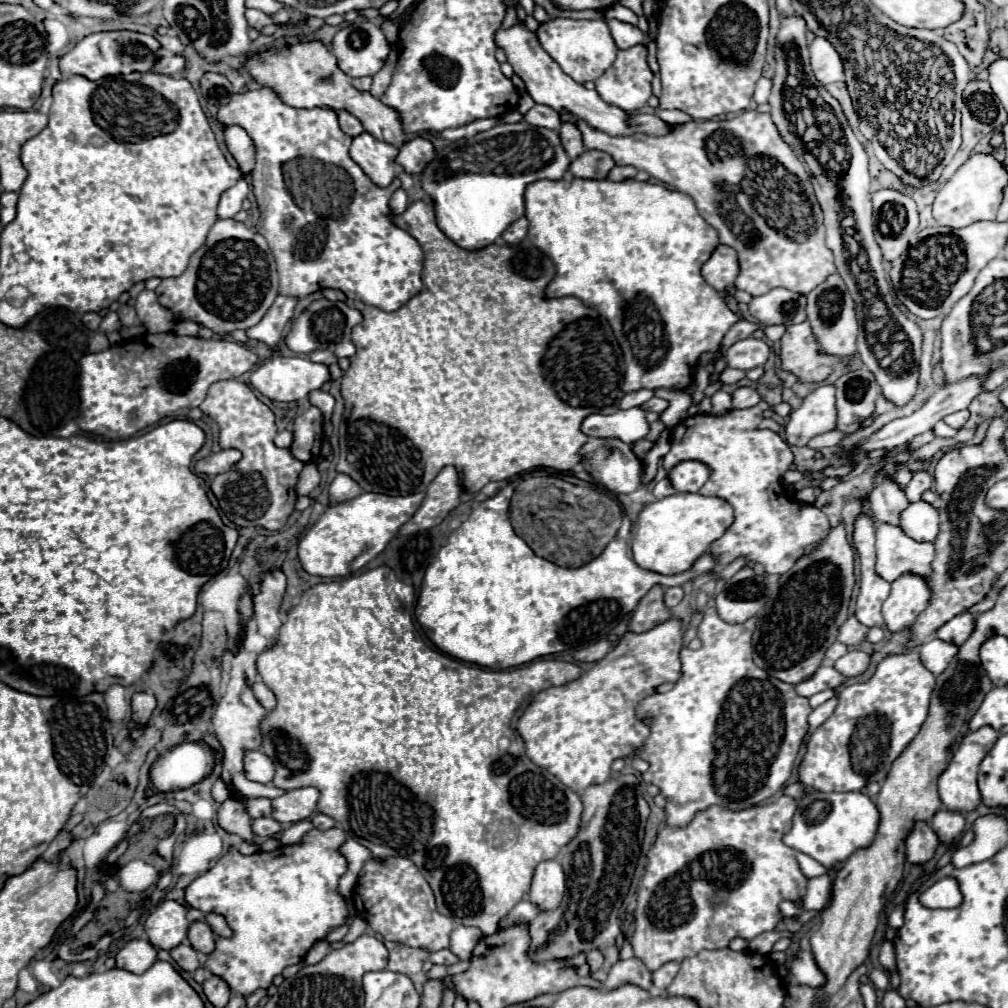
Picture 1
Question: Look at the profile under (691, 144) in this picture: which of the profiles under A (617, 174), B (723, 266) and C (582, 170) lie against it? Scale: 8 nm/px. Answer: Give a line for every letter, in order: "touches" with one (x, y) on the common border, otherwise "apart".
A: touches (627, 165)
B: touches (737, 260)
C: touches (603, 151)

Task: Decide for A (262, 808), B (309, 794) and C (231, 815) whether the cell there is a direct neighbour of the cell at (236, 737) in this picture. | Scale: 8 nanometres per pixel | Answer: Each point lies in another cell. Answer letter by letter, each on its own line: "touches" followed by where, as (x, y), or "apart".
A: touches (258, 797)
B: touches (279, 795)
C: touches (238, 796)

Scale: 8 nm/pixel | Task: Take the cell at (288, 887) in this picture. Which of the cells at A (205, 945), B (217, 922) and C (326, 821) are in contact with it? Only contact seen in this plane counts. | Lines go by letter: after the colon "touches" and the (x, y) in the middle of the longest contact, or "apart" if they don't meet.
A: touches (214, 946)
B: touches (226, 923)
C: touches (324, 829)

